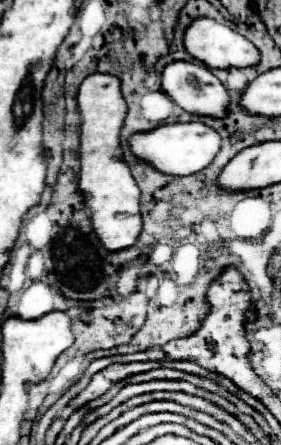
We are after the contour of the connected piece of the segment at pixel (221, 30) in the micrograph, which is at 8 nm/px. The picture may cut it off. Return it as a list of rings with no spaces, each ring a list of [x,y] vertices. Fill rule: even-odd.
[[[198,17],[190,23],[190,27],[184,33],[184,47],[186,51],[202,61],[204,65],[208,65],[210,69],[230,69],[230,67],[250,67],[256,65],[260,59],[258,49],[240,33],[232,31],[230,27],[210,19],[210,17]]]

